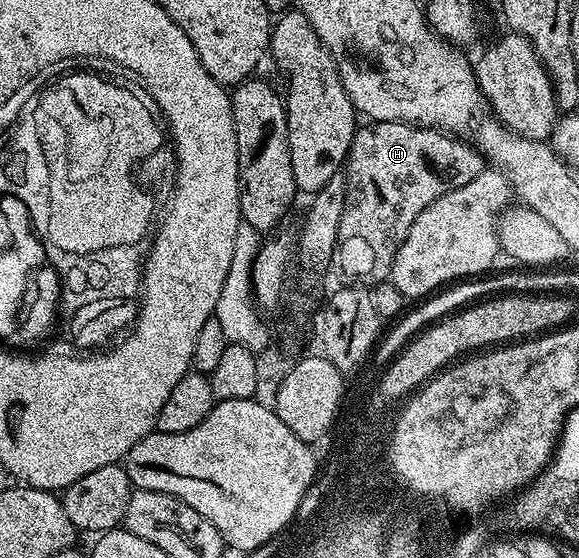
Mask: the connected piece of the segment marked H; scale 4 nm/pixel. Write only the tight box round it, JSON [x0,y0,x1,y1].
[335,122,486,285]

